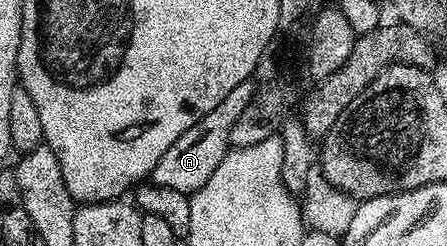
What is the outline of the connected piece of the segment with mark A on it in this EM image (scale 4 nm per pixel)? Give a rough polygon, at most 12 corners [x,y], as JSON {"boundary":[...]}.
{"boundary":[[240,82],[156,162],[153,183],[200,190],[230,151],[252,102]]}

